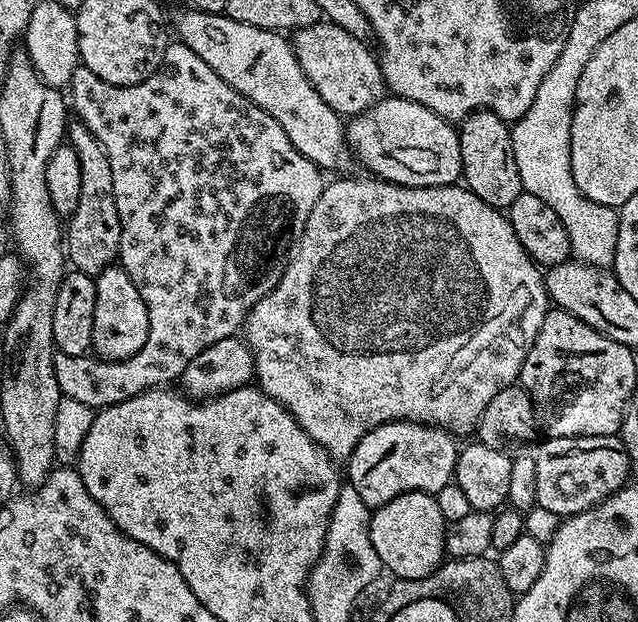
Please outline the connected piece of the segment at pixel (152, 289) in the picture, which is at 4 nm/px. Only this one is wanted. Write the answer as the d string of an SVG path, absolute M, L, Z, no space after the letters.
M173 41L165 48L165 61L158 67L155 74L149 76L148 79L143 80L142 83L135 85L127 85L120 87L119 85L111 85L107 81L103 81L99 77L95 77L95 73L91 73L91 69L87 69L83 65L78 65L75 73L71 77L67 88L68 98L71 100L71 107L77 110L76 118L84 125L91 134L99 141L99 145L105 151L107 161L111 165L111 181L115 185L115 207L119 209L119 221L121 222L121 253L119 256L120 266L129 274L131 281L135 285L135 289L139 289L139 297L143 297L143 305L147 305L147 313L149 314L149 332L147 333L147 341L143 345L143 349L139 349L139 353L135 353L130 359L121 359L118 361L98 361L93 357L78 357L76 355L68 355L62 351L57 351L53 357L53 364L55 365L55 377L59 381L59 389L62 396L66 399L74 399L75 401L83 401L83 405L94 409L104 409L107 407L114 407L117 403L122 403L128 399L133 399L136 395L144 395L152 392L160 383L169 383L180 380L181 374L185 372L188 363L193 358L198 357L211 345L215 345L217 341L223 341L224 338L233 337L242 326L246 315L255 304L265 295L271 293L271 289L275 289L277 284L277 274L280 272L292 246L297 242L298 235L301 234L303 225L307 225L307 217L311 215L311 209L315 207L315 201L319 201L321 196L321 188L323 186L322 172L319 170L316 163L312 163L307 157L303 157L303 153L299 153L299 149L295 149L295 145L291 145L291 141L287 137L287 133L279 125L279 121L275 121L267 113L263 113L263 109L259 109L259 105L255 105L247 97L243 97L235 89L231 89L231 85L227 85L227 81L223 81L223 77L219 77L219 73L215 73L215 69L211 69L211 65L207 65L207 61L203 61L203 57L195 57L195 53L191 53L191 49L187 49L187 45L180 41Z

